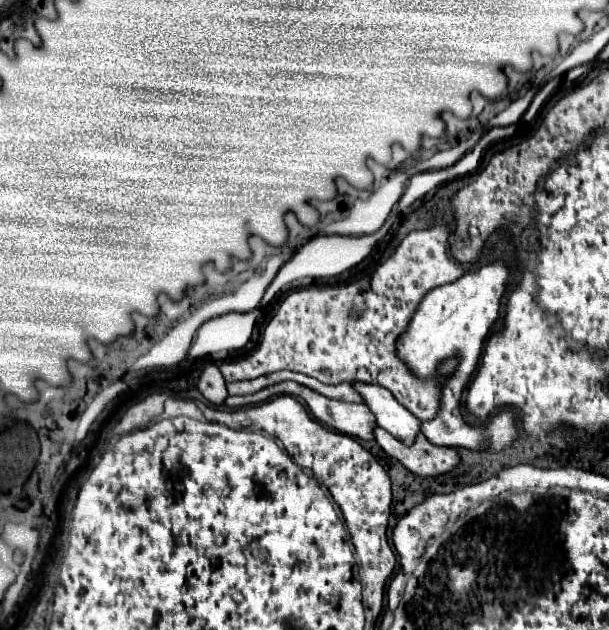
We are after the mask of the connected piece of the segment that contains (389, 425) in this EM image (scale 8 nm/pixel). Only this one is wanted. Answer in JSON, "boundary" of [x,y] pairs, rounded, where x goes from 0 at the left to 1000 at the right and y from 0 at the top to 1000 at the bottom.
{"boundary":[[[591,606],[581,610],[581,616],[594,625],[598,638],[614,654],[621,676],[637,683],[667,708],[683,698],[683,689],[690,686],[690,667],[677,654],[670,654],[657,638],[650,638],[650,632],[644,632],[637,619],[631,619],[627,613],[604,613]]]}

